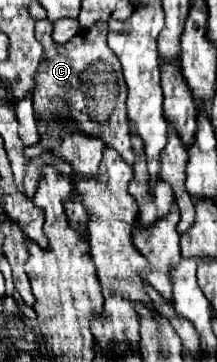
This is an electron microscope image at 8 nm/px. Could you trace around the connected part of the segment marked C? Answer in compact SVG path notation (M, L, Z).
M46 19L36 21L36 39L44 47L44 55L38 65L38 75L36 75L36 89L48 89L48 97L56 99L58 103L70 103L70 107L76 111L74 119L76 119L78 131L86 133L88 137L102 139L106 147L116 149L128 165L134 165L130 131L126 125L126 83L122 81L122 67L118 65L118 57L114 57L114 53L106 45L106 35L108 35L106 25L94 25L94 29L84 29L78 35L74 35L68 43L58 45L52 41L50 21Z

